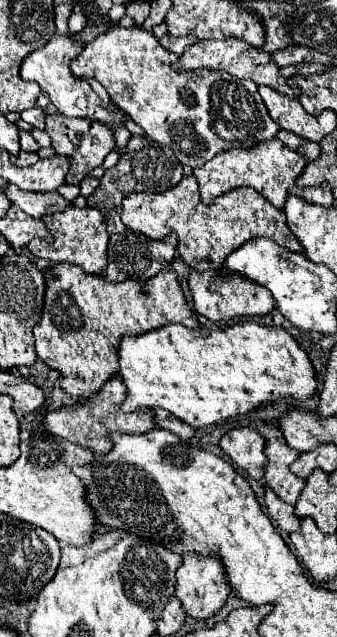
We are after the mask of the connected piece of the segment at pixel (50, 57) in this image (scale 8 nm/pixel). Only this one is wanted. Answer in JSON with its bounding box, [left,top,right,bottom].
[20,35,128,129]

